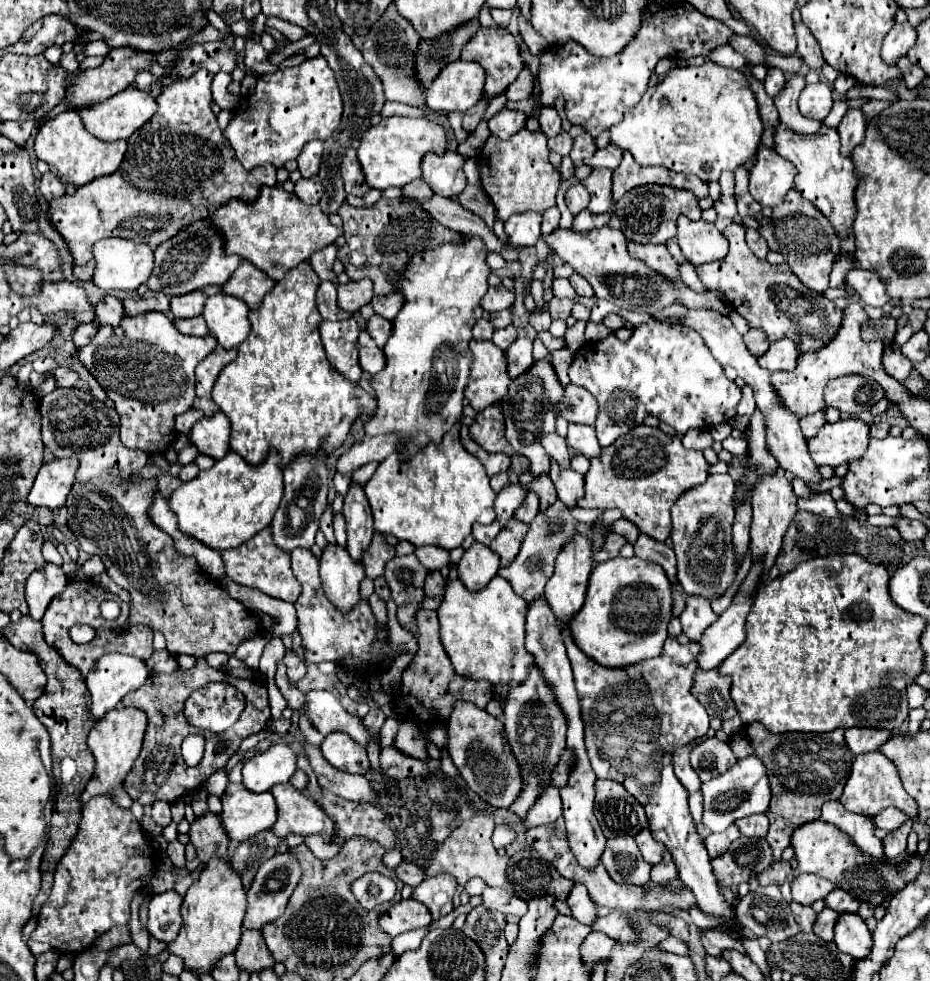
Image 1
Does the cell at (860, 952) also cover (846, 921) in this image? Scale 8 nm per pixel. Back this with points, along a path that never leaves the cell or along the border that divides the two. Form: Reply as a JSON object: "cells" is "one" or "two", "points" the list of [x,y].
{"cells":"one","points":[[853,930]]}

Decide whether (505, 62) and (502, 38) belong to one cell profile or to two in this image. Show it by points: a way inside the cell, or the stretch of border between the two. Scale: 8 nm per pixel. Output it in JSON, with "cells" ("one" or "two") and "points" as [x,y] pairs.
{"cells":"one","points":[[496,50]]}

